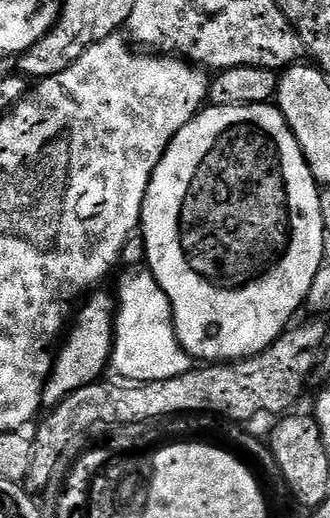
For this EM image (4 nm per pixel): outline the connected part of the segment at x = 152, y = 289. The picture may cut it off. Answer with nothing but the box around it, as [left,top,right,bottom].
[110,270,194,384]

